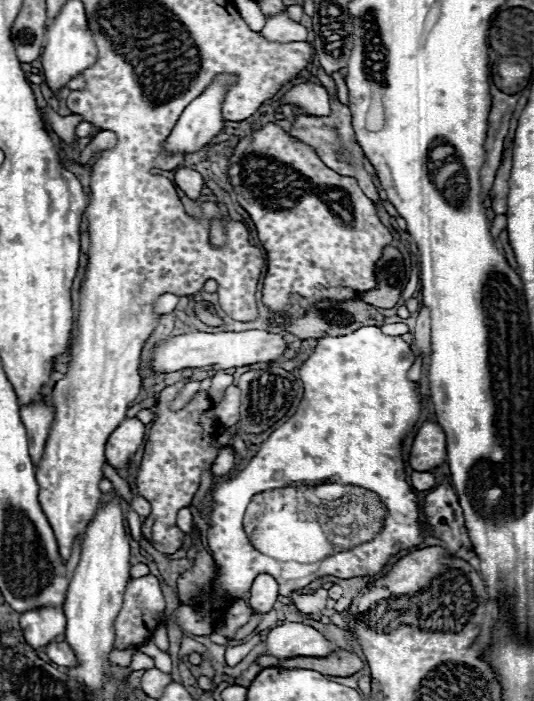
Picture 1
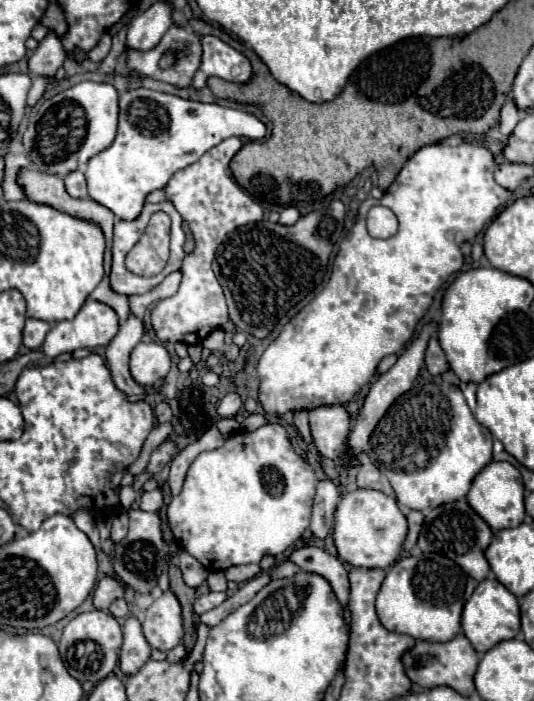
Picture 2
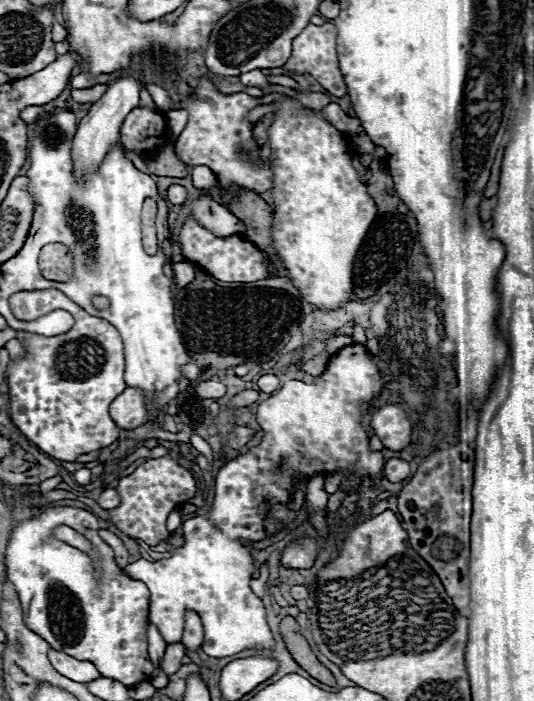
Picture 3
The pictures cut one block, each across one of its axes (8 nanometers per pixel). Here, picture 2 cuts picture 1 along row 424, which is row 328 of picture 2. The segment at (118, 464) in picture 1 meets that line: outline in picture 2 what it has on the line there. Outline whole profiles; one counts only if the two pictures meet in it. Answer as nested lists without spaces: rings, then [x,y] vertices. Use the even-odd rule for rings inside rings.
[[[130,314],[124,322],[120,322],[118,334],[112,338],[112,342],[106,348],[106,362],[112,374],[112,380],[116,388],[120,388],[130,400],[144,400],[146,394],[140,388],[140,384],[134,382],[128,370],[128,358],[132,348],[142,340],[144,336],[144,324],[134,314]]]

